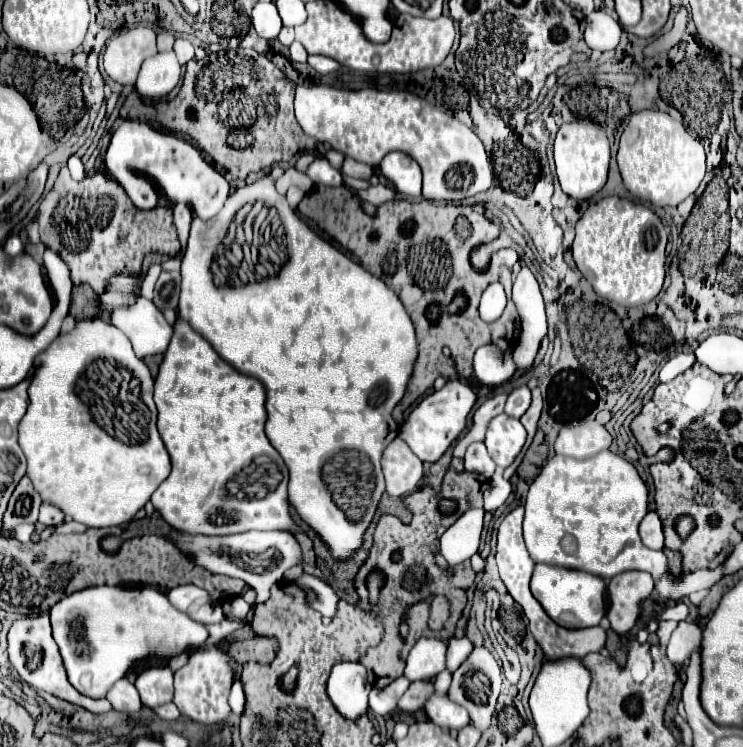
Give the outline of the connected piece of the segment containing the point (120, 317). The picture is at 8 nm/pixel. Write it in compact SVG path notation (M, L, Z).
M137 296L133 304L119 306L111 312L111 324L131 340L137 358L163 354L171 340L173 326L167 324L159 310L155 310L153 302Z

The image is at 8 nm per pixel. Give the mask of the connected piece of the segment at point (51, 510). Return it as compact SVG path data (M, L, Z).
M41 504L41 512L39 512L39 522L45 526L57 526L65 520L65 514L61 508L57 508L55 504Z

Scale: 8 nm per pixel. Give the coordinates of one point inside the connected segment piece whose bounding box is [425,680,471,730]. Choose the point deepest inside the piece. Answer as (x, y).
(447, 714)

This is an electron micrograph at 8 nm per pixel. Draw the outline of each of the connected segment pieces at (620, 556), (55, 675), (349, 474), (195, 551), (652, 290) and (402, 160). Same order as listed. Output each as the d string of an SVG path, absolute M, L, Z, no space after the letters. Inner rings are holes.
M609 450L599 452L593 458L577 460L563 454L555 455L541 470L541 474L533 480L527 492L525 500L525 520L523 520L523 536L527 550L535 562L553 564L569 570L581 570L589 572L601 578L613 578L627 570L643 570L653 576L655 587L659 593L661 604L681 602L689 598L690 594L713 586L721 576L721 566L715 570L697 570L691 574L673 574L667 556L663 551L649 550L641 538L639 538L639 524L647 514L649 506L649 494L647 486L641 480L639 472L631 462L627 462L623 456L617 456Z
M41 614L41 616L31 616L31 618L19 618L13 622L13 626L9 628L9 634L7 634L7 640L9 640L9 648L7 648L7 654L9 654L9 662L13 664L13 668L17 670L19 674L19 680L21 682L27 682L29 686L35 686L43 692L49 692L61 700L67 700L71 704L77 704L93 714L101 714L101 712L107 712L111 710L111 704L107 700L91 700L83 694L79 694L65 678L65 668L61 664L61 656L57 652L57 644L51 636L51 626L49 626L49 616L47 614Z
M281 208L277 212L285 228L285 244L289 244L289 264L281 268L281 276L261 284L247 284L245 288L230 285L218 287L213 284L211 264L219 254L219 244L227 236L233 218L191 222L187 248L181 260L183 280L179 314L209 344L213 340L213 350L225 362L229 362L241 374L257 378L265 386L269 414L265 432L273 448L287 464L289 504L295 508L299 518L323 540L333 562L345 566L353 562L357 550L363 546L365 530L369 528L377 504L385 492L381 456L391 440L399 434L399 424L393 420L391 412L407 392L407 384L419 354L417 338L405 306L385 282L315 234L303 220L299 220L297 214ZM359 452L371 454L371 468L375 476L373 502L369 496L369 464L357 462L357 456L361 456Z
M175 530L169 534L169 540L177 546L181 554L185 554L193 564L213 572L223 574L231 578L239 578L247 582L253 590L257 590L254 605L263 604L269 600L269 588L277 584L285 570L289 570L295 564L301 564L301 548L291 532L241 532L241 534L229 534L229 536L203 536L203 534L191 534L183 530Z
M609 196L589 206L577 222L573 258L595 294L621 306L643 306L663 288L667 232L659 216L629 198Z
M389 152L381 160L379 170L387 180L395 184L399 194L413 198L421 196L421 168L409 154Z

